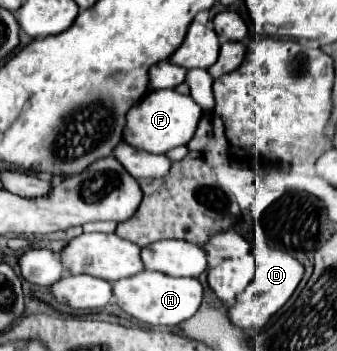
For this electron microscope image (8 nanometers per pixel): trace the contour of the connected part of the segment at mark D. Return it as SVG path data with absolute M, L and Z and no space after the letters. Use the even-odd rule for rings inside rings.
M266 249L256 253L256 277L254 281L236 297L236 303L228 309L230 321L240 329L260 329L266 321L290 299L298 283L302 281L304 267L288 253L278 249Z

